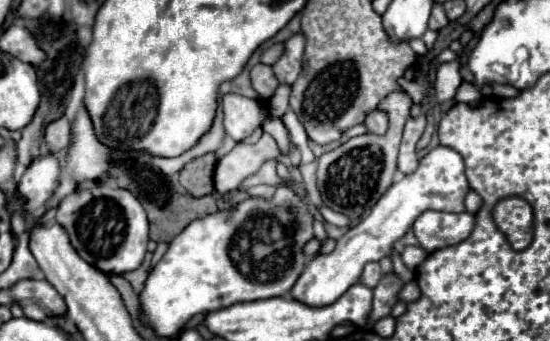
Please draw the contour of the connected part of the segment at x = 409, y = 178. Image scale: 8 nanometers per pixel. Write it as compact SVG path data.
M449 147L431 149L421 161L417 171L405 175L401 181L393 183L387 193L377 201L371 213L351 227L339 241L333 253L323 255L317 253L307 263L305 271L297 279L297 285L291 289L291 299L301 301L309 307L325 307L337 301L351 285L359 283L365 263L379 261L383 257L391 257L393 245L411 229L413 221L425 213L427 209L435 211L465 211L463 199L469 193L469 183L465 177L463 157Z

